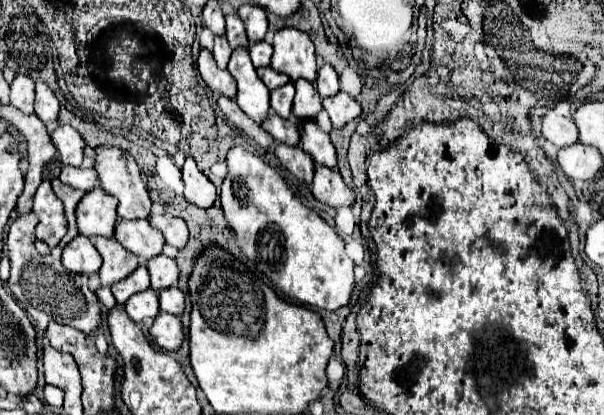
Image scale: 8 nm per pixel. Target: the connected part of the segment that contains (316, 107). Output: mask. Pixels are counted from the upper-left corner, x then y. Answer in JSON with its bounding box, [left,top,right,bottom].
[292,78,322,120]

